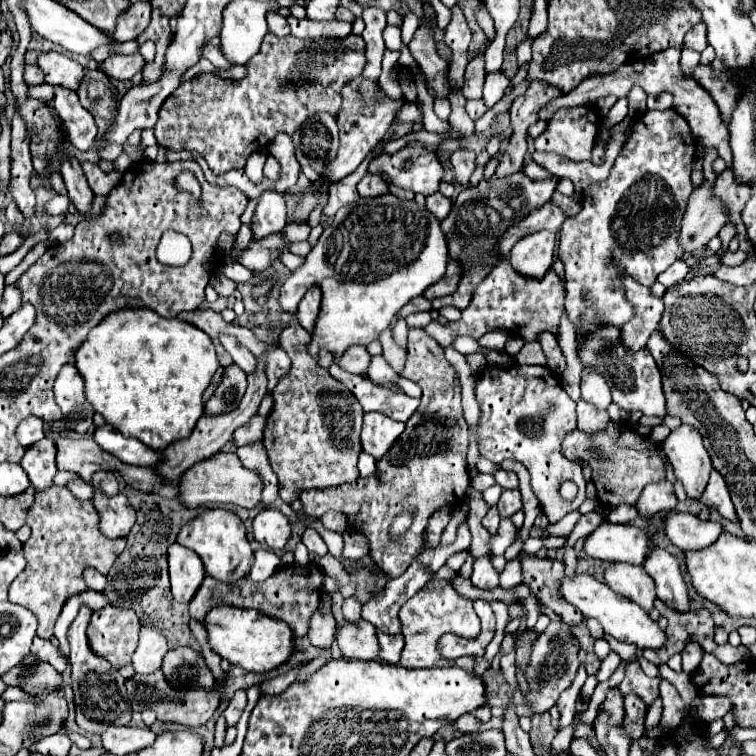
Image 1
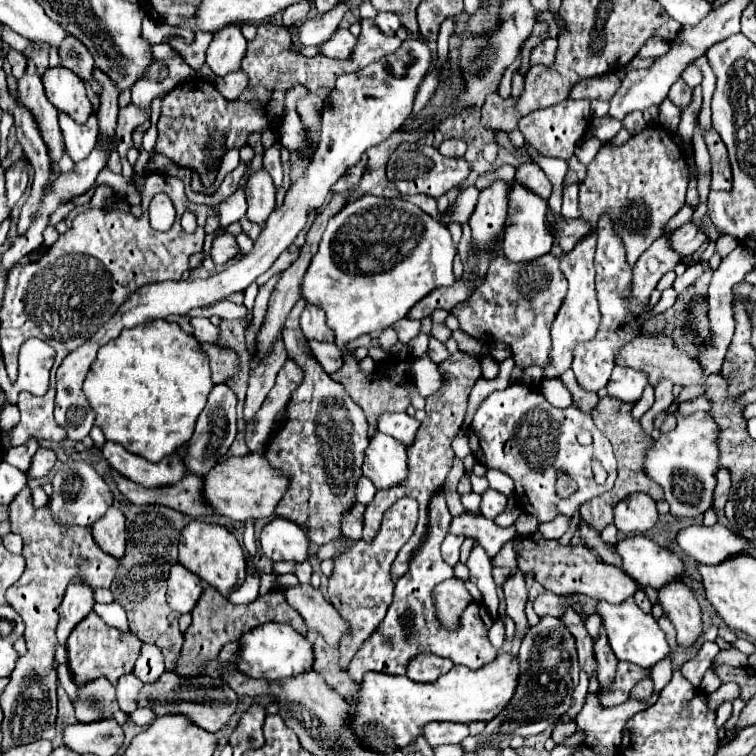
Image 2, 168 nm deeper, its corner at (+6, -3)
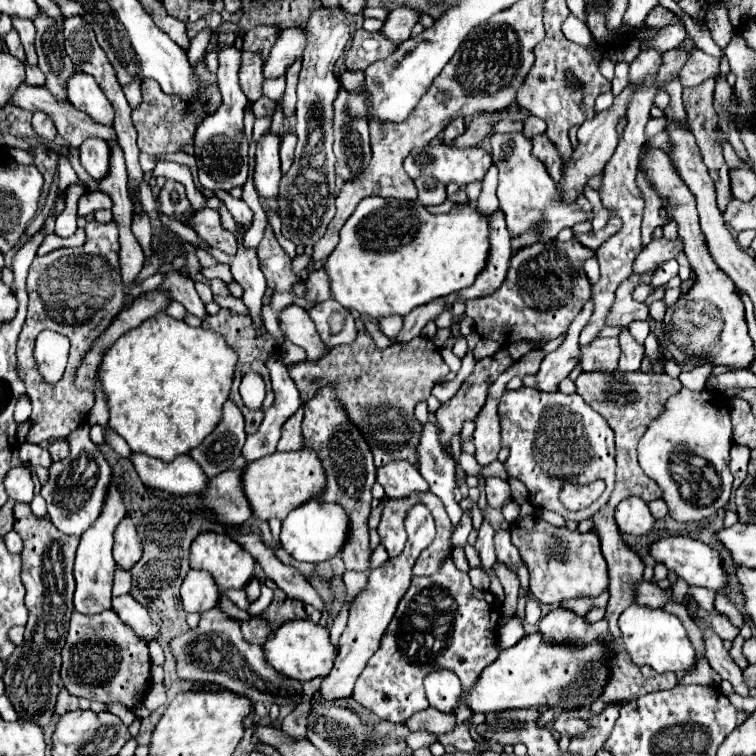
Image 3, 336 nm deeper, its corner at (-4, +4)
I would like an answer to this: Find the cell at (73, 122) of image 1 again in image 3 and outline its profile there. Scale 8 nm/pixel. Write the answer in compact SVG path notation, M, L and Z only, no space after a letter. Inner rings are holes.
M88 138L80 146L80 160L86 172L92 176L92 180L100 182L108 176L110 170L110 146L104 144L104 140Z

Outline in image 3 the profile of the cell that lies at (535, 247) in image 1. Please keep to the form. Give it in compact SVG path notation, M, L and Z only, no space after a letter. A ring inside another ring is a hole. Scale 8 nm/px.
M506 132L490 136L492 158L498 166L498 200L500 210L504 212L508 230L512 236L526 232L540 220L540 216L548 216L548 240L554 240L562 228L572 228L578 222L594 220L594 212L584 212L580 206L556 204L556 188L554 180L546 172L544 164L536 156L532 156L532 140L524 136L524 132Z

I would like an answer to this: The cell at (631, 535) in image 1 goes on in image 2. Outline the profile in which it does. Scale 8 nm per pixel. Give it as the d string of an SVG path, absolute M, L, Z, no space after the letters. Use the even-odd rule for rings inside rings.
M646 535L624 537L612 547L622 559L622 569L640 585L658 589L662 583L670 583L686 575L682 559L672 551L656 545Z

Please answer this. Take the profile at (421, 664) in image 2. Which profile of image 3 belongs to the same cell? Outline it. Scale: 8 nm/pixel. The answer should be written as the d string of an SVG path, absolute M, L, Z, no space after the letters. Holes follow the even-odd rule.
M440 670L440 672L432 672L432 676L428 676L424 680L426 686L426 698L430 702L432 708L446 712L446 714L454 714L458 704L460 704L460 680L456 680L454 672L448 670Z

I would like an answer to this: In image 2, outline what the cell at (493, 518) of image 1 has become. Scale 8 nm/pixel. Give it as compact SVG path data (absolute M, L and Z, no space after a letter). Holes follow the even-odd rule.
M464 511L462 515L456 515L450 523L448 533L464 535L464 537L474 539L478 545L482 545L486 549L486 553L490 557L494 557L500 551L500 547L516 535L514 527L502 529L492 519L486 519L482 515L474 515L470 511Z

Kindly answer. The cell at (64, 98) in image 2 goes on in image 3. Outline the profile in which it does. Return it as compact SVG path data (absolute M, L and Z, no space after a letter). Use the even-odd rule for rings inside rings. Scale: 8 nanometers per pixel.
M74 74L72 80L68 80L68 100L74 104L74 108L86 112L94 122L112 126L114 122L114 108L100 92L100 86L92 76L88 74Z

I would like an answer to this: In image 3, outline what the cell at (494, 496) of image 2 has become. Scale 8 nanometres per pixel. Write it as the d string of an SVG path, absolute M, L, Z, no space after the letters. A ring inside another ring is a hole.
M488 478L486 480L486 496L488 496L488 504L492 508L502 508L502 504L506 500L510 500L508 482L500 480L500 478Z

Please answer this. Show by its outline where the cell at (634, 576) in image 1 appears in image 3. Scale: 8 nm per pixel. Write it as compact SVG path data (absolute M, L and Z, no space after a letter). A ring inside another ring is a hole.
M524 516L510 524L510 534L512 544L518 548L530 570L530 592L540 604L560 604L570 598L600 596L608 588L608 568L600 552L600 540L594 532L570 532L568 528L550 526L538 516ZM556 544L566 548L564 558L558 554Z

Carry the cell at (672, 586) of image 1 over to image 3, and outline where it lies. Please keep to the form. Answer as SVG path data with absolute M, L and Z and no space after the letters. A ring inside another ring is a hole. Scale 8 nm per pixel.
M706 632L704 634L704 644L706 644L706 658L710 662L710 666L724 678L732 684L734 692L740 694L740 696L748 696L748 684L742 676L742 670L734 664L734 660L730 658L728 650L724 650L722 646L722 640L714 634L714 632Z

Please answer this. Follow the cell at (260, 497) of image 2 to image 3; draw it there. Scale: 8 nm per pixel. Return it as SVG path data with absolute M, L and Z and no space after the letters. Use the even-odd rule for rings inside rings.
M302 448L298 452L274 452L272 456L264 456L244 470L244 492L250 500L250 506L254 510L254 516L260 520L280 518L284 520L294 508L300 504L318 498L320 492L324 492L324 468L320 464L320 458L314 450Z

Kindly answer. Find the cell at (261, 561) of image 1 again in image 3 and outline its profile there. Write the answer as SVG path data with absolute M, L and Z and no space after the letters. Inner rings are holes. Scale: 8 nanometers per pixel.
M226 590L224 592L228 600L232 600L240 610L246 610L250 604L246 602L246 592L244 590Z

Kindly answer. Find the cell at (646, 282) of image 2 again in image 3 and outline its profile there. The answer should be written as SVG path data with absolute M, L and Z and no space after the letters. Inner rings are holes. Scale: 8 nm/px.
M624 280L624 284L616 290L616 300L610 308L610 314L606 318L608 326L628 326L634 320L648 320L648 306L644 302L636 302L632 298L632 290L638 284L638 280Z

